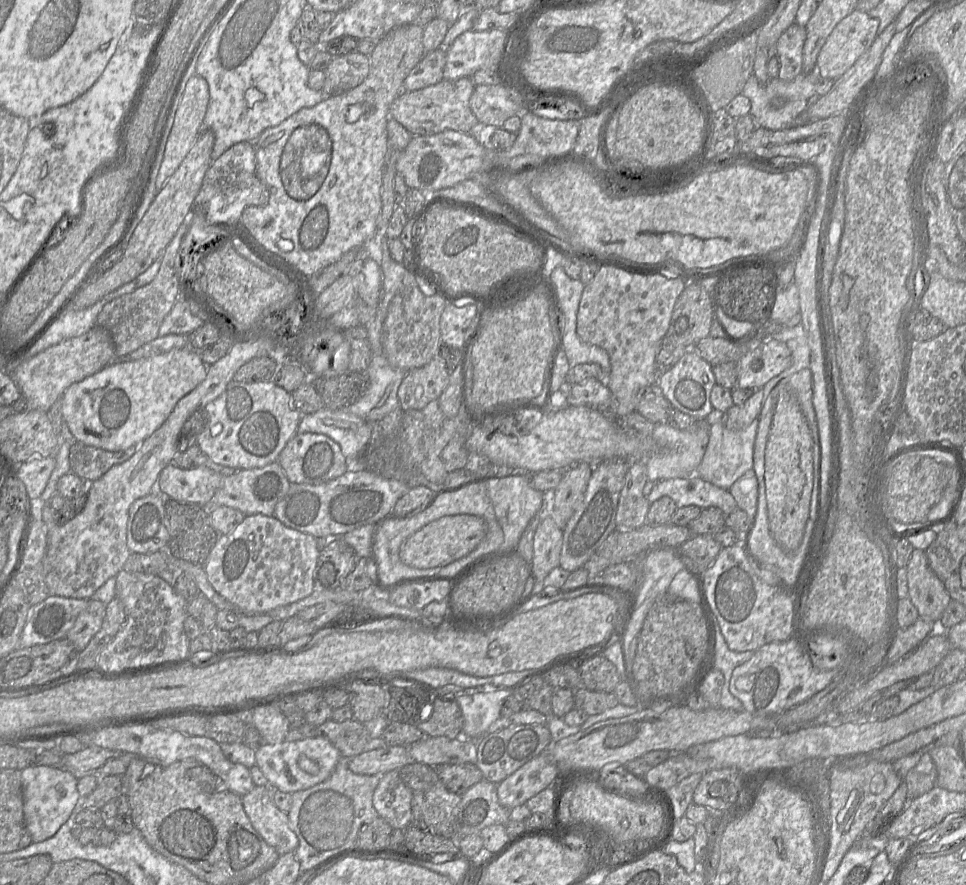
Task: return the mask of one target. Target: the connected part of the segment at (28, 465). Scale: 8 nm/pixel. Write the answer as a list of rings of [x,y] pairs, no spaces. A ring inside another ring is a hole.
[[[34,457],[16,466],[15,476],[23,482],[29,499],[41,497],[56,466],[54,457]]]

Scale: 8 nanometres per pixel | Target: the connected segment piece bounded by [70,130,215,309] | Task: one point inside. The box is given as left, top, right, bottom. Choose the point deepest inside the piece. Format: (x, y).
(172, 206)

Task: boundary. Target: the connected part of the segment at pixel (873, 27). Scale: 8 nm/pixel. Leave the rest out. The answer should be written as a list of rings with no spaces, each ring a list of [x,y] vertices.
[[[857,9],[843,18],[818,54],[817,74],[828,79],[841,77],[872,45],[878,25],[878,19]]]

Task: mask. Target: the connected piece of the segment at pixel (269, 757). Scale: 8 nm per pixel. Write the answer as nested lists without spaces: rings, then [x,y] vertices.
[[[315,736],[279,744],[263,743],[255,750],[256,766],[263,772],[272,789],[294,793],[325,781],[334,771],[341,755],[325,738]]]

